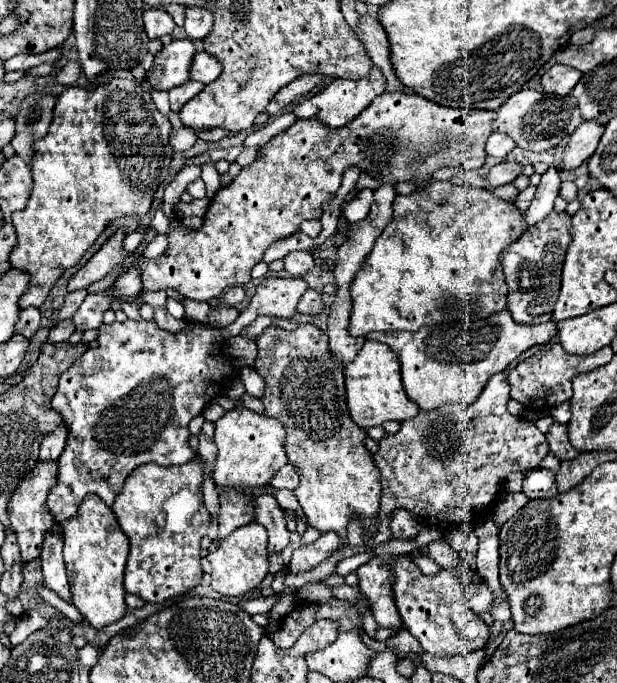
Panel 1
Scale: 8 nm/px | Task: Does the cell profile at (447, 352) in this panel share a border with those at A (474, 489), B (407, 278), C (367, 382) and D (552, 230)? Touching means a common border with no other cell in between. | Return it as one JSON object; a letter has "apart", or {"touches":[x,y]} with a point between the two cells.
{"A":{"touches":[483,389]},"B":{"touches":[398,331]},"C":{"touches":[400,370]},"D":{"touches":[523,323]}}

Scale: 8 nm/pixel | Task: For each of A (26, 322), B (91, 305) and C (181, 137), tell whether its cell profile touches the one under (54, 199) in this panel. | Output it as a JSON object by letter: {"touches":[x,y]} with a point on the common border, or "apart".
{"A":{"touches":[29,307]},"B":"apart","C":{"touches":[168,140]}}

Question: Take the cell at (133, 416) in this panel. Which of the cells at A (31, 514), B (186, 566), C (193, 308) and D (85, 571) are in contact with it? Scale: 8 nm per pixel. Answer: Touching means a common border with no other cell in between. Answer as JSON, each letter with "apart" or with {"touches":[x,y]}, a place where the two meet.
{"A":{"touches":[48,494]},"B":{"touches":[147,463]},"C":{"touches":[200,323]},"D":{"touches":[82,501]}}

